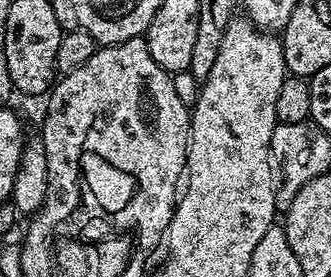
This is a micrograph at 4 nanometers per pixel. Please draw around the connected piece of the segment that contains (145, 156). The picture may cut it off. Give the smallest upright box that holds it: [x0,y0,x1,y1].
[39,36,191,253]

